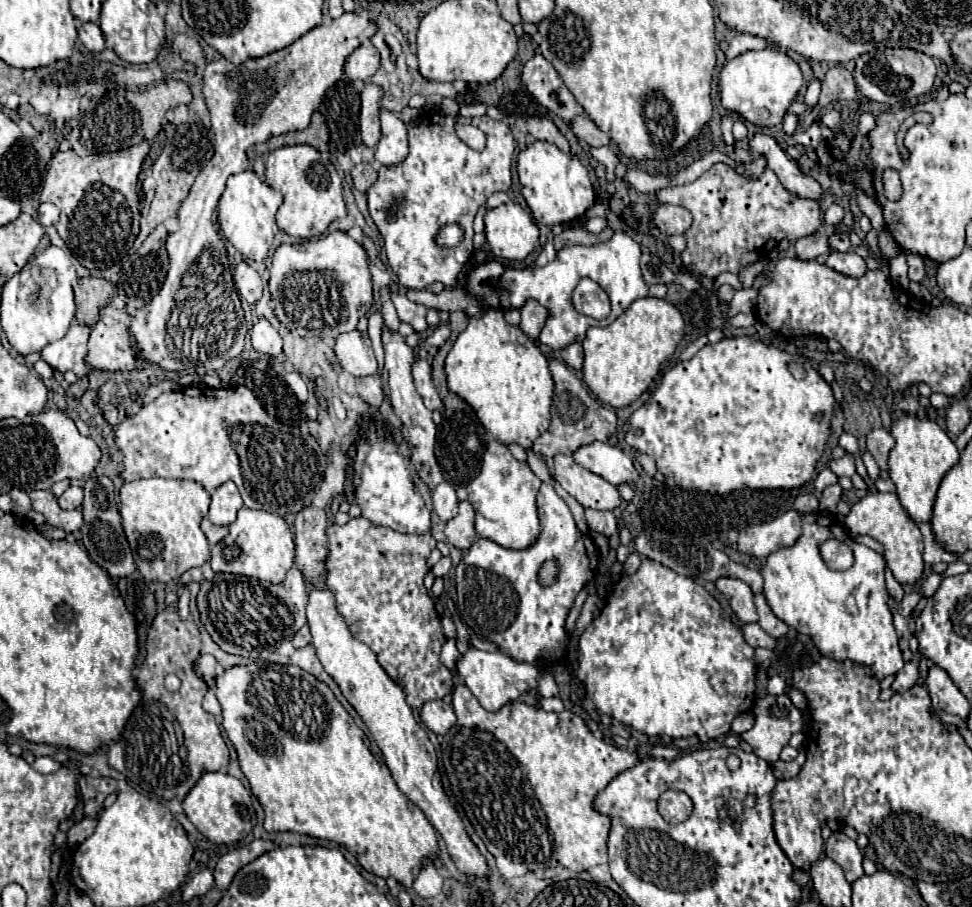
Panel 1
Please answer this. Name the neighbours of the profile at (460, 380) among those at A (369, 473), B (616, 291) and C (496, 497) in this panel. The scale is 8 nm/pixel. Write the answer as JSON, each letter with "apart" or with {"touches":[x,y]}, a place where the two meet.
{"A":"apart","B":{"touches":[496,308]},"C":{"touches":[500,442]}}

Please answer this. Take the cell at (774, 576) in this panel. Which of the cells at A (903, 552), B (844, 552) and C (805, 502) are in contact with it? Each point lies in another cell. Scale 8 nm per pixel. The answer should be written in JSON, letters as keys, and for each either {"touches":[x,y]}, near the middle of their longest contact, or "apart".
{"A":{"touches":[847,531]},"B":{"touches":[824,560]},"C":{"touches":[809,513]}}

